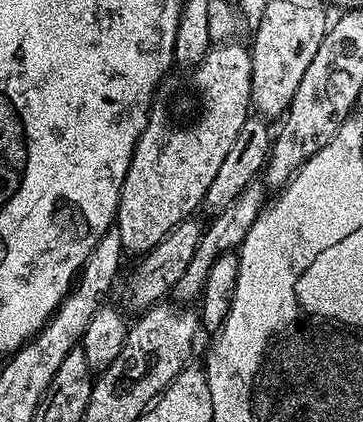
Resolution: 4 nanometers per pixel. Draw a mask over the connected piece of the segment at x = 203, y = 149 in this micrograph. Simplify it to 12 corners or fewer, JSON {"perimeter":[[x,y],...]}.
{"perimeter":[[238,42],[166,75],[115,230],[150,252],[205,203],[251,115]]}

